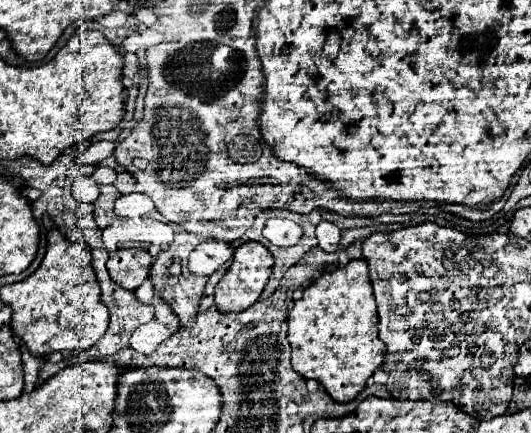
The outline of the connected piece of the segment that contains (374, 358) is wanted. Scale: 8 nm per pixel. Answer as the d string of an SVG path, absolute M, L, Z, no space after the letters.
M351 260L345 268L337 268L335 272L321 274L311 286L303 290L303 298L295 302L293 310L287 316L287 340L291 344L291 364L297 374L305 380L317 380L323 384L327 394L335 402L351 402L365 388L365 382L373 376L373 372L383 364L385 344L381 344L377 336L377 310L373 288L369 282L369 272L365 260Z

